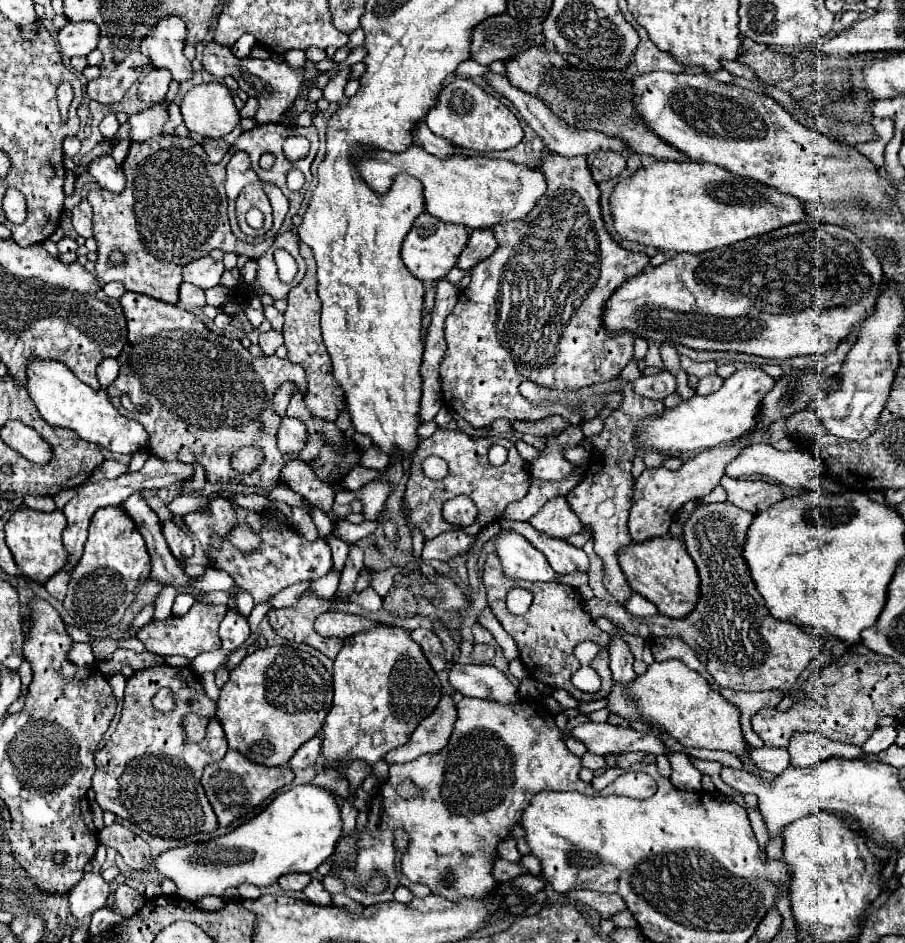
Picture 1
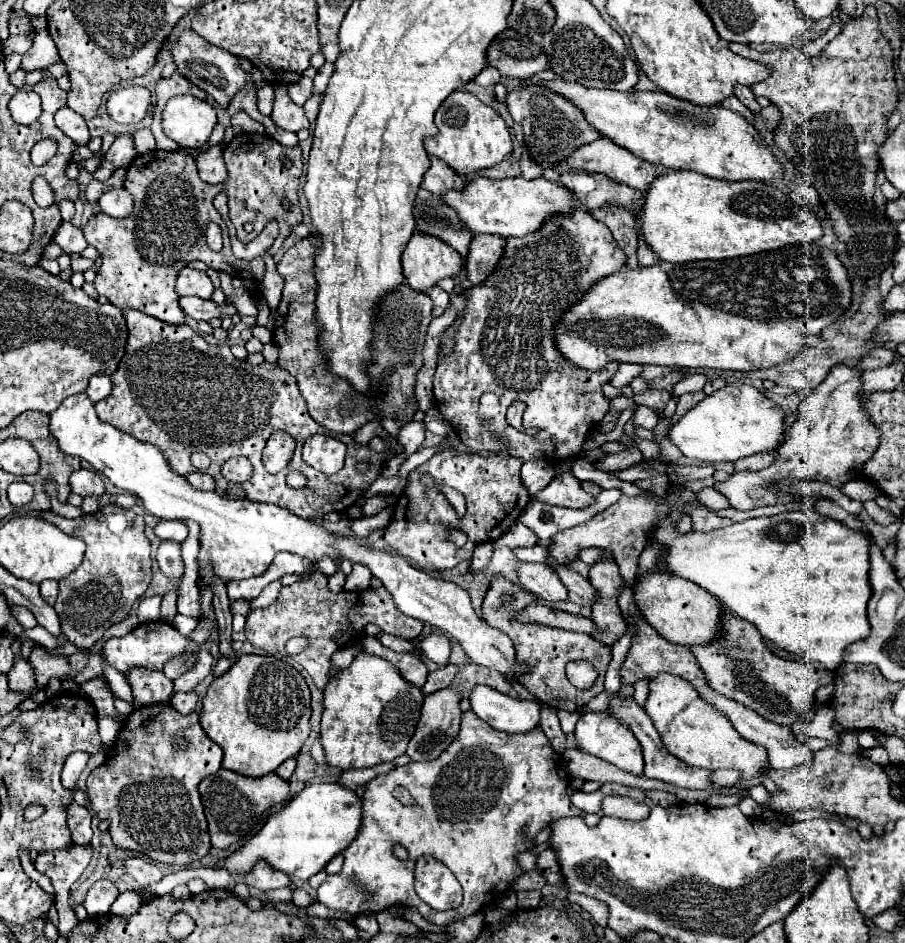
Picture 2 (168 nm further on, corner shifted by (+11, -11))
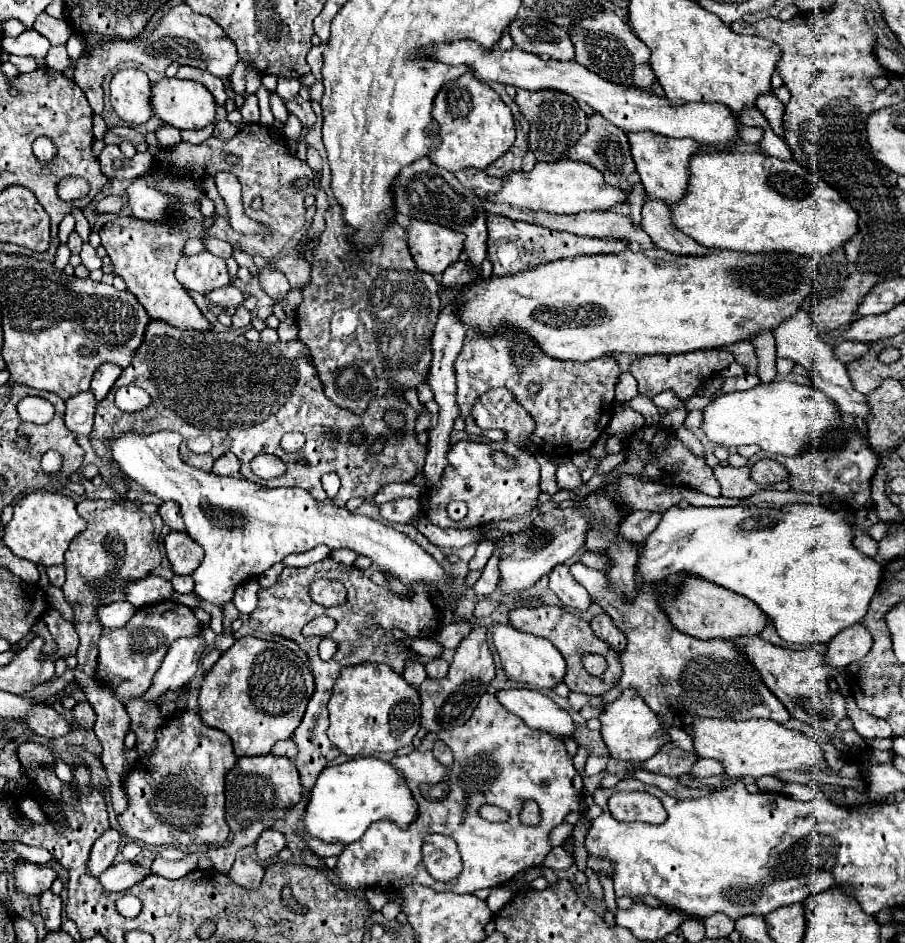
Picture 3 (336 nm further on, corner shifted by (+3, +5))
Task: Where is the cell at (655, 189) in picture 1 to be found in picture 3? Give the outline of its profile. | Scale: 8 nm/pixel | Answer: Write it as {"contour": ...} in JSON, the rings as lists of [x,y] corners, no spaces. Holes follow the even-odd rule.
{"contour":[[[711,152],[691,158],[691,178],[687,194],[681,204],[671,208],[673,224],[699,244],[707,248],[727,248],[745,254],[791,252],[821,260],[831,252],[843,248],[857,232],[855,210],[835,192],[827,182],[803,170],[795,160],[779,160],[767,154],[741,152]]]}

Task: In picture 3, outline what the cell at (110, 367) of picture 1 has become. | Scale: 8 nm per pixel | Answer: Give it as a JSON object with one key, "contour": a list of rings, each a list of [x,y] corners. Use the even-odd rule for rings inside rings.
{"contour":[[[103,364],[99,368],[99,372],[95,372],[95,376],[91,380],[91,392],[95,394],[97,402],[101,402],[107,396],[107,392],[111,390],[111,386],[119,378],[119,374],[121,374],[121,368],[115,364]]]}

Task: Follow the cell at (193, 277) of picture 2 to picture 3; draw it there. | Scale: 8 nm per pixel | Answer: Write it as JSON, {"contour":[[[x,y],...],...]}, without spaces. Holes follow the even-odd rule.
{"contour":[[[207,250],[193,256],[181,256],[177,262],[175,276],[185,290],[195,290],[199,294],[207,294],[215,288],[231,284],[225,260],[213,256]]]}

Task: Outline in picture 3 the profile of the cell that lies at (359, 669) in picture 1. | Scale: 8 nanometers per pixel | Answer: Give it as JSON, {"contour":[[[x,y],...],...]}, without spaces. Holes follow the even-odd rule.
{"contour":[[[357,664],[343,668],[329,700],[329,740],[347,756],[373,756],[379,752],[393,752],[413,742],[419,720],[421,700],[419,692],[395,674],[387,664]]]}

